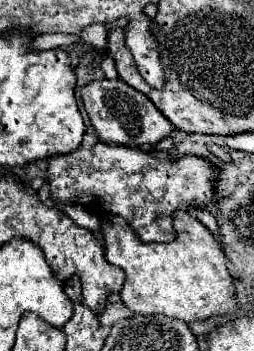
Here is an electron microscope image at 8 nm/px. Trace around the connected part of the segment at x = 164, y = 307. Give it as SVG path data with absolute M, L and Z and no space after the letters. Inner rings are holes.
M177 210L173 216L175 240L167 244L143 244L139 236L135 236L127 220L119 216L101 218L105 258L125 272L125 282L121 288L123 304L135 314L165 314L185 322L233 312L237 308L235 286L227 270L227 260L223 256L221 244L189 212Z

